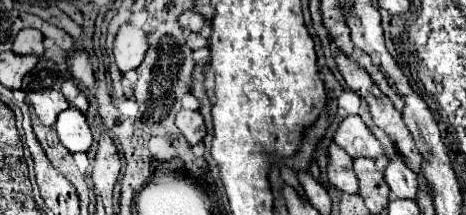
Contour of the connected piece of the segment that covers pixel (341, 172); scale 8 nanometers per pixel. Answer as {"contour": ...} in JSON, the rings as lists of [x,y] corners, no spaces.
{"contour":[[[331,143],[329,145],[329,169],[327,169],[327,175],[329,175],[329,181],[345,191],[345,193],[359,193],[359,185],[357,185],[357,177],[355,177],[355,171],[353,171],[353,159],[349,157],[349,153]]]}

